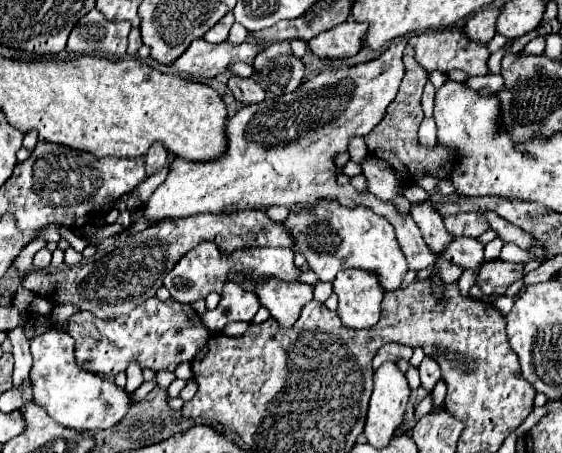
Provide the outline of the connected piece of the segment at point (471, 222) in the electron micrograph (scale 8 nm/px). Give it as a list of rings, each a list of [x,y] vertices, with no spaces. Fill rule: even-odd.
[[[476,212],[444,216],[444,226],[452,236],[470,236],[470,238],[478,238],[482,232],[488,230],[486,220]]]

